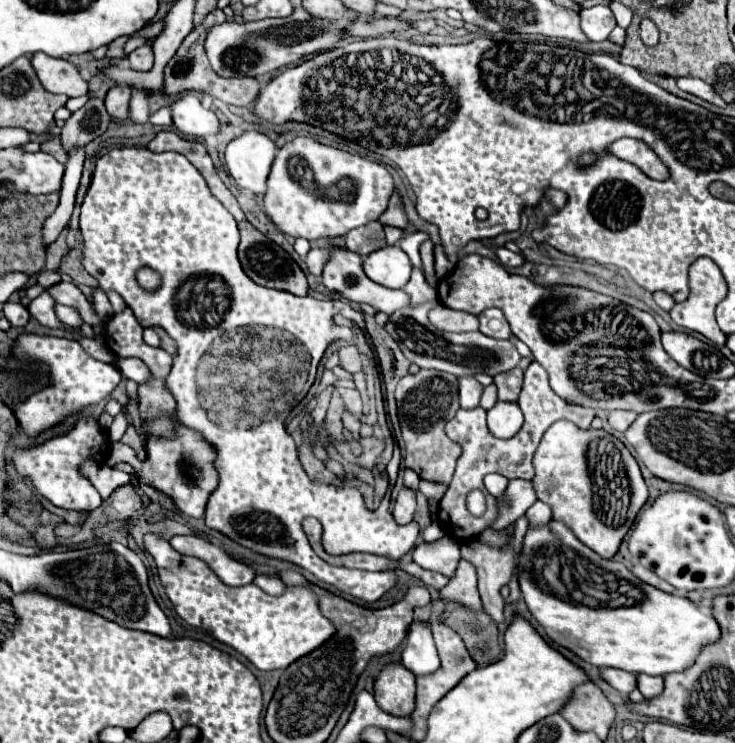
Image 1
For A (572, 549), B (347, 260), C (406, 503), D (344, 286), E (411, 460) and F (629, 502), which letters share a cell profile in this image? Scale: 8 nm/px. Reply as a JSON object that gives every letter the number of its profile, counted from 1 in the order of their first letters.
{"A":1,"B":2,"C":3,"D":2,"E":4,"F":5}

